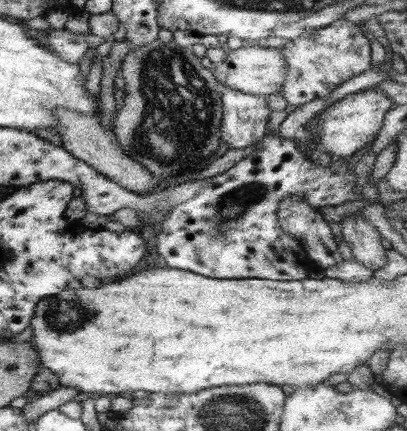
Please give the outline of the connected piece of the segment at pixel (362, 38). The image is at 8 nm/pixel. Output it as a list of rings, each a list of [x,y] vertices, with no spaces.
[[[339,18],[327,26],[317,29],[317,36],[313,36],[313,38],[301,35],[289,40],[285,46],[278,48],[286,59],[288,69],[279,92],[283,94],[285,101],[291,105],[305,105],[314,99],[328,97],[336,87],[373,67],[370,42],[369,35],[361,30],[360,25],[348,21],[346,18]]]

